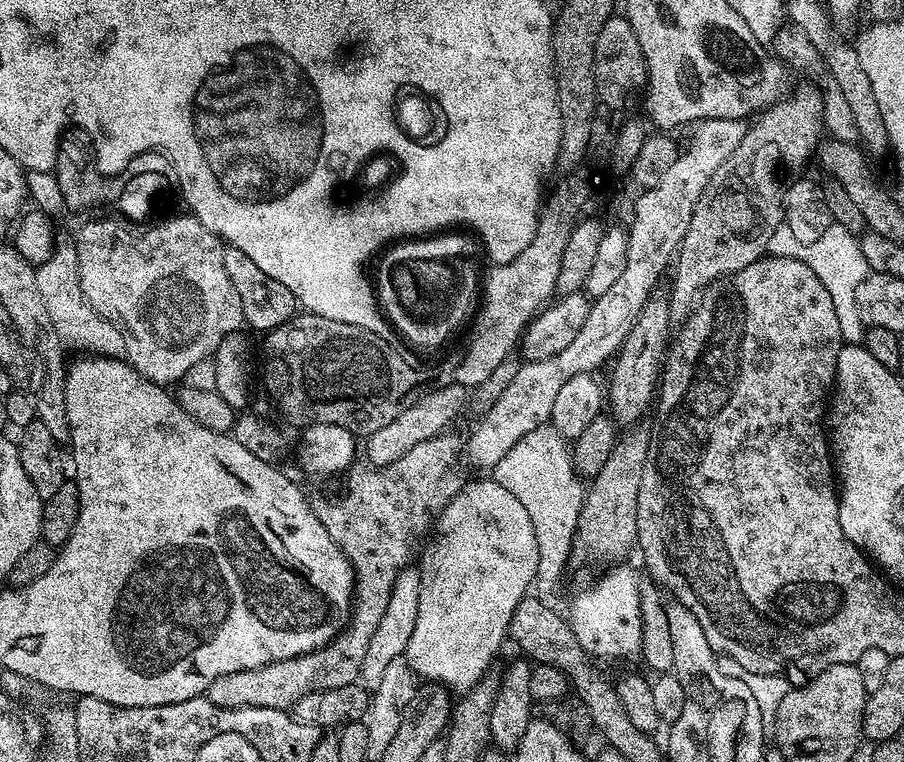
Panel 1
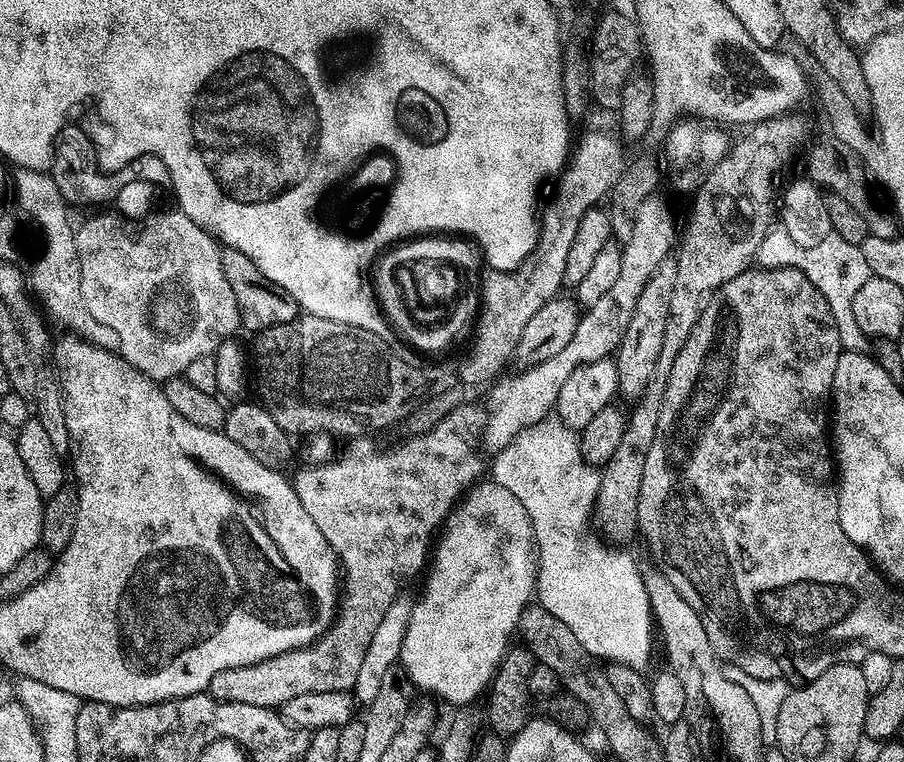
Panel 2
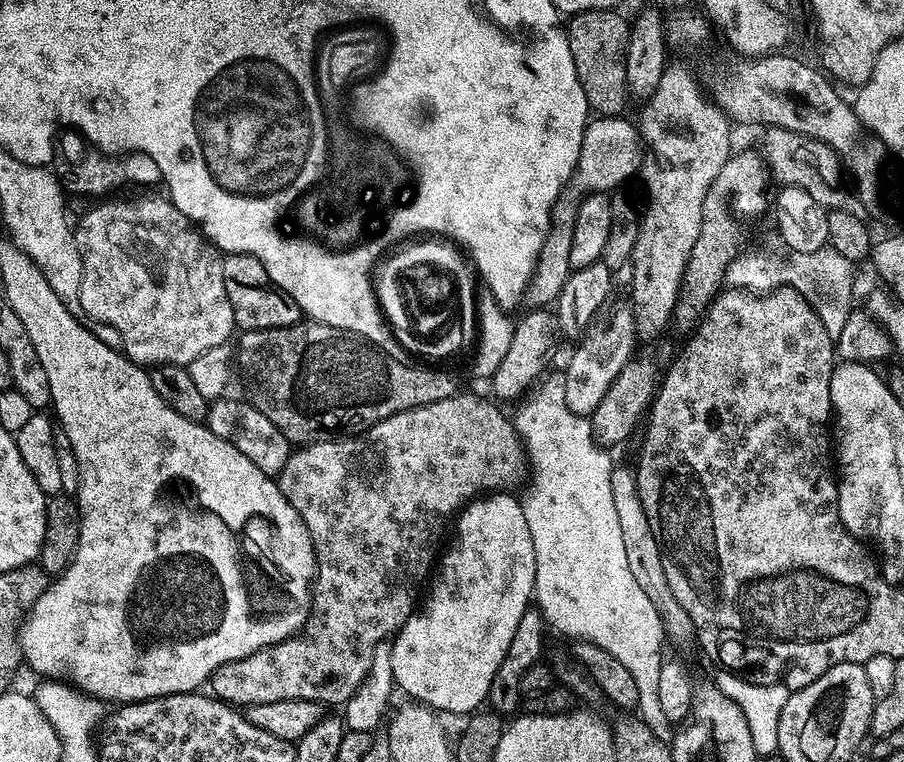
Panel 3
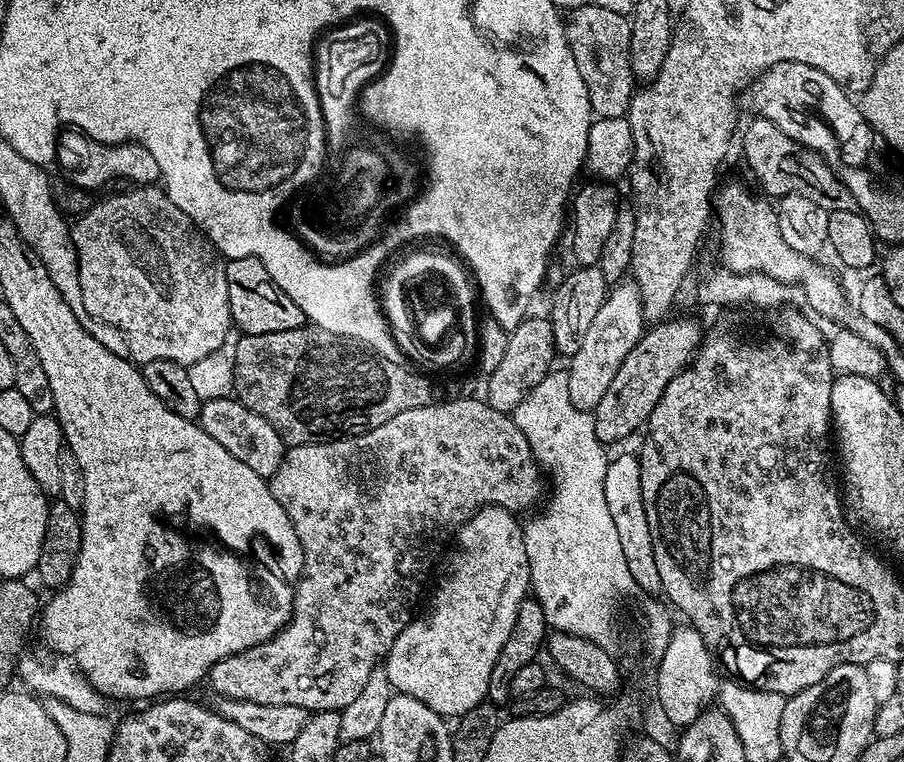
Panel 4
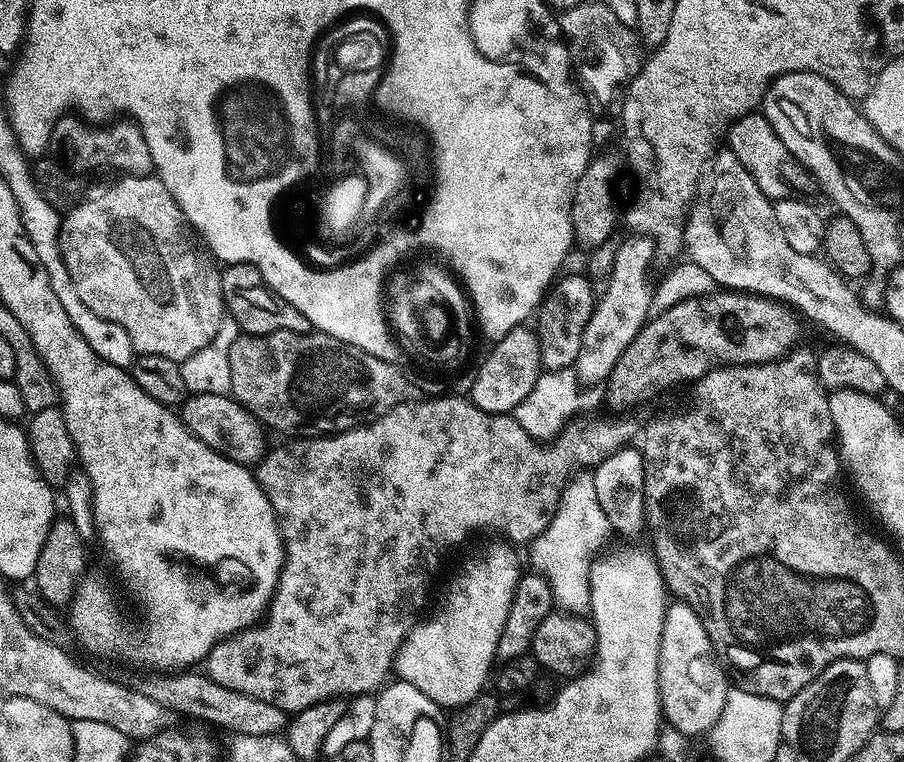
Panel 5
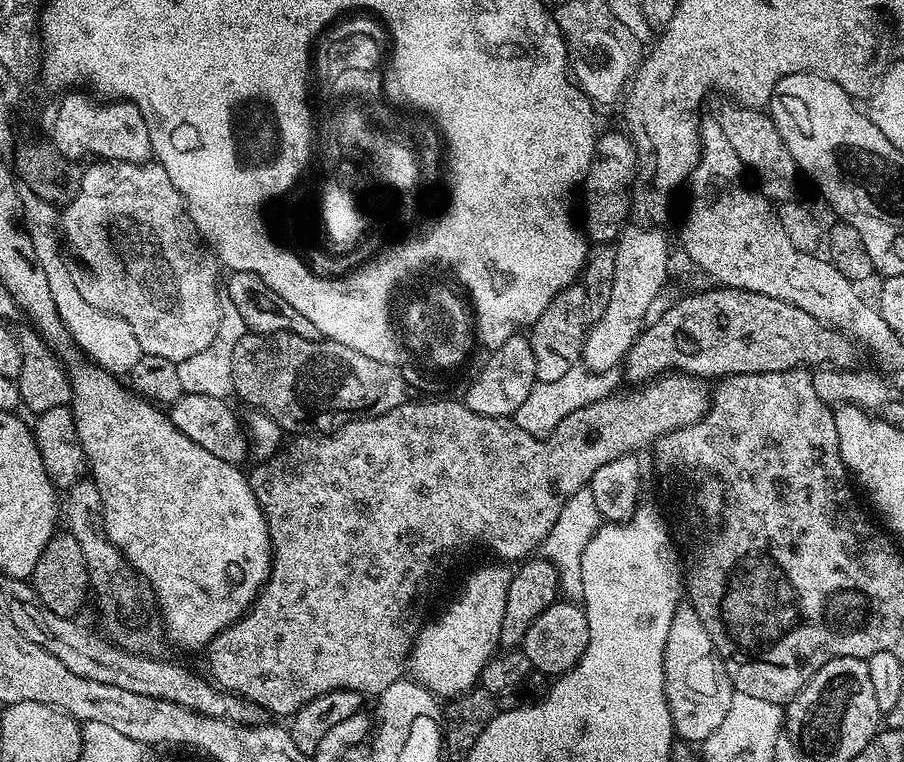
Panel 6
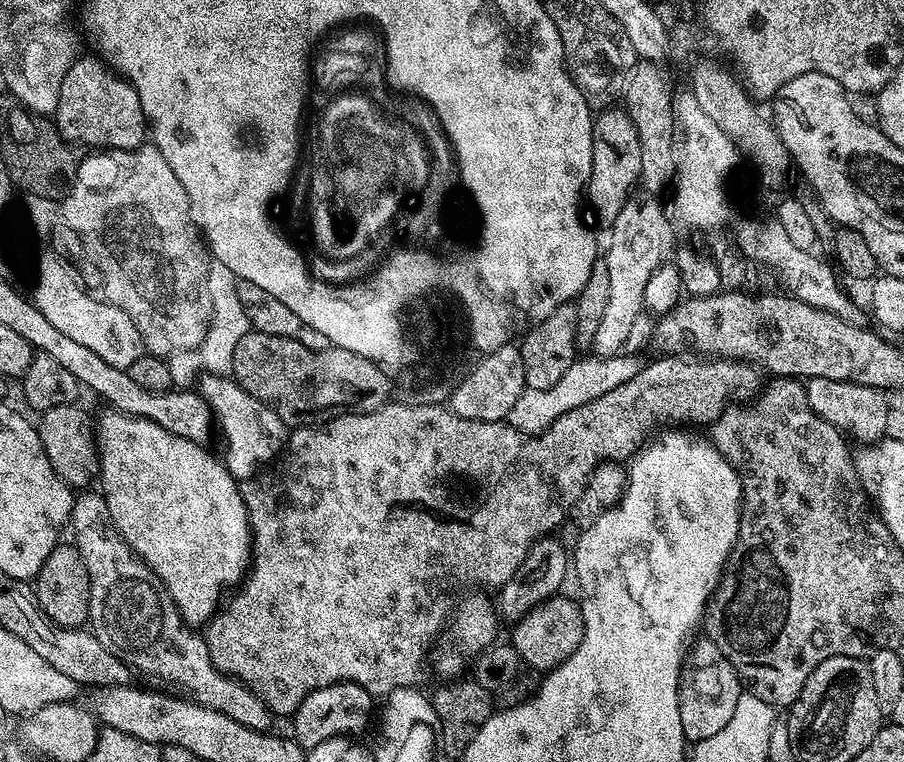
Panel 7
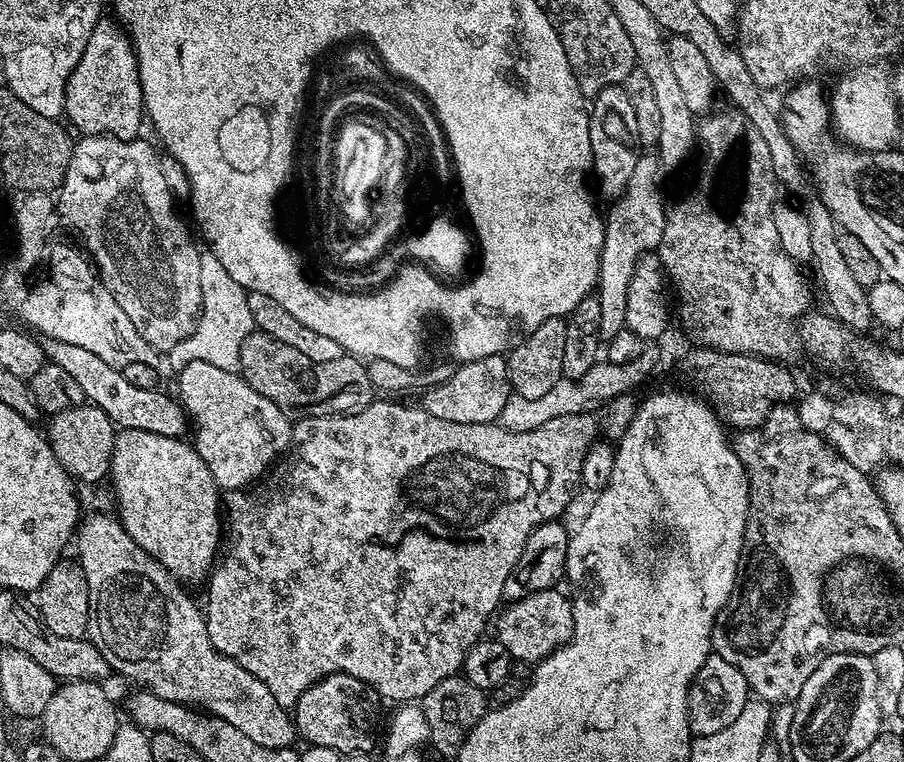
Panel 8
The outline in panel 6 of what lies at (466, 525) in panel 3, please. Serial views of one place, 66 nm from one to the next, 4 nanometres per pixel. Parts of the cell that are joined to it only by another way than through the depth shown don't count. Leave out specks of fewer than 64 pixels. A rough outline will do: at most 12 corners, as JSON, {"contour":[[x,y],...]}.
{"contour":[[484,564],[425,623],[411,679],[437,698],[475,689],[500,648],[512,577]]}

